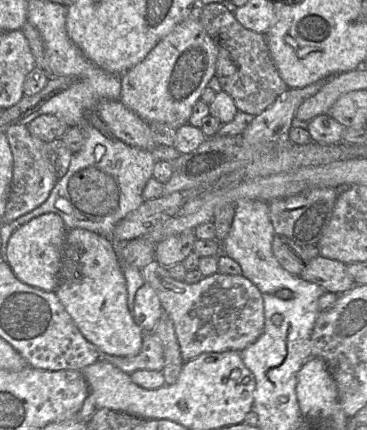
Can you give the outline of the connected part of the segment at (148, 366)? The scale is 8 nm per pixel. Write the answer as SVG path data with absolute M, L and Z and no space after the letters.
M153 332L144 333L141 349L136 356L121 357L100 353L99 360L109 362L128 374L140 369L162 371L164 367L163 348Z

